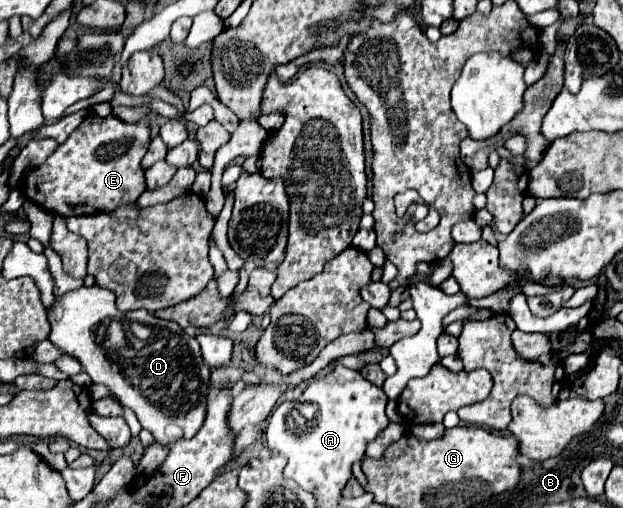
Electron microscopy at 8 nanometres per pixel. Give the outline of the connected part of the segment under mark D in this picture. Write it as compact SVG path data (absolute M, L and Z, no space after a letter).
M80 287L56 297L54 305L46 313L50 323L48 339L60 347L64 355L80 361L82 369L92 377L94 383L106 385L122 405L130 407L144 429L148 429L158 443L166 443L166 429L170 425L182 429L184 439L192 439L204 423L206 395L210 387L210 367L200 355L200 345L194 337L186 335L176 323L154 317L152 313L128 311L122 313L114 305L114 293L102 287Z

